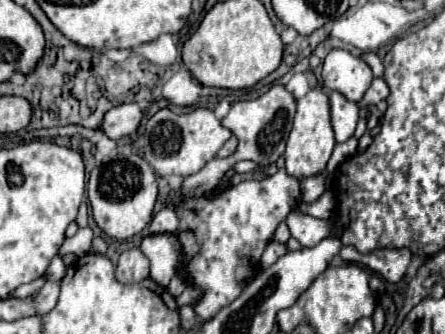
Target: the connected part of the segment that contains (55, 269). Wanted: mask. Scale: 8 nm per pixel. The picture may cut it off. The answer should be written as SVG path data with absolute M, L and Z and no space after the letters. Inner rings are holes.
M56 255L50 262L45 274L47 276L47 280L51 281L60 281L65 275L66 265L63 262L62 257Z

